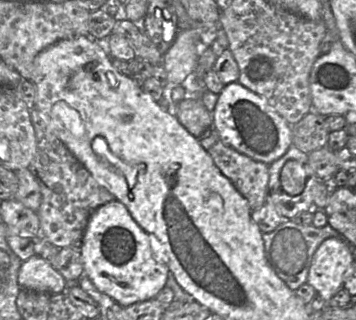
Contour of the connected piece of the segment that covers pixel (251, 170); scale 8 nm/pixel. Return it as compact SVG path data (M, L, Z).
M213 124L197 139L221 173L247 199L252 211L266 203L269 165L223 144Z

